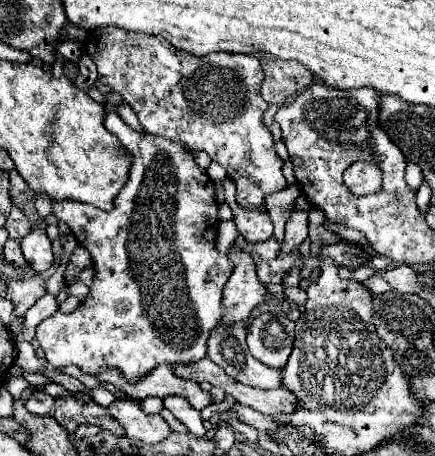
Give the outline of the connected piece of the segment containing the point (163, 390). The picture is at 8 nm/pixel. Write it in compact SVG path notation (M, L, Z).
M167 364L157 366L153 372L149 372L149 376L141 376L141 380L135 380L133 384L129 384L125 376L117 372L117 368L105 368L105 372L99 372L95 378L101 382L115 384L119 390L123 390L133 400L143 400L147 396L159 396L159 398L183 396L185 400L189 400L189 404L195 410L203 410L205 406L211 404L209 392L201 390L199 384L193 380L175 376Z

